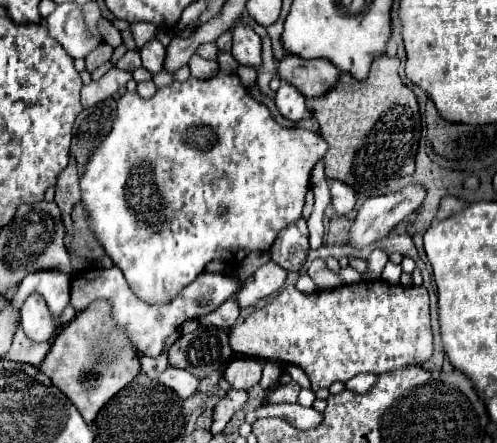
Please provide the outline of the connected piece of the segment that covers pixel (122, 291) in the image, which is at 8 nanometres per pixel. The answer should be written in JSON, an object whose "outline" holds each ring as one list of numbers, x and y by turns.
{"outline":[[112,266,108,270,94,268,94,270,86,270,86,272,80,272,78,276,74,276,70,304,76,308,76,312,82,312,86,308,86,304,90,304,92,300,114,302,114,308,116,308,114,320,118,326,122,326,126,330,126,334,130,336,130,340,138,348,138,352,146,354,146,356,160,356,164,352,166,338,170,334,174,334,186,320,202,318,202,316,210,314,222,302,232,298,238,292,238,288,240,288,240,284,226,274,202,272,190,286,186,286,186,290,182,290,182,294,178,294,178,298,172,298,166,304,148,304,148,302,142,302,130,290,122,270,118,270,118,266]]}

